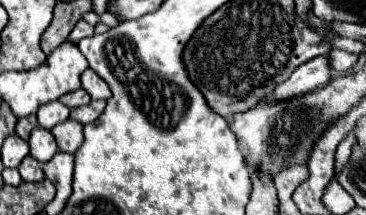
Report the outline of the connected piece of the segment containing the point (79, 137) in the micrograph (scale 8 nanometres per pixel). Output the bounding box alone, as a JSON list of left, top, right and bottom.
[52,119,84,153]

